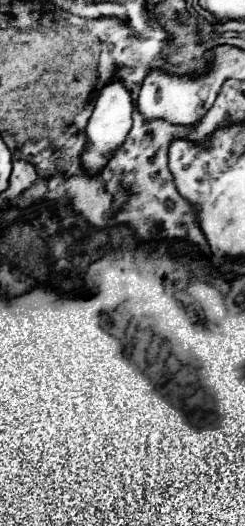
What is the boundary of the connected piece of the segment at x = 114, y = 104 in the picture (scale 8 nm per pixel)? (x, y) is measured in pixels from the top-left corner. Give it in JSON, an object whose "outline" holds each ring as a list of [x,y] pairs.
{"outline":[[[113,81],[107,87],[103,87],[97,95],[95,101],[95,111],[87,123],[87,143],[85,149],[81,153],[81,169],[89,175],[97,175],[101,173],[101,169],[105,169],[105,165],[109,163],[111,155],[123,145],[129,129],[131,129],[131,113],[133,113],[133,103],[131,103],[131,95],[129,91],[123,87],[121,81]]]}

